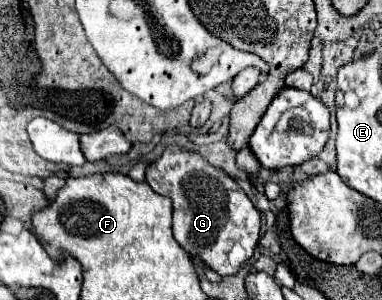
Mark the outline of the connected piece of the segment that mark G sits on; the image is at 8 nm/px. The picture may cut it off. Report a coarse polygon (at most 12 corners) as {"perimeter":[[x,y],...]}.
{"perimeter":[[201,155],[147,167],[173,237],[219,275],[259,245],[261,215]]}

